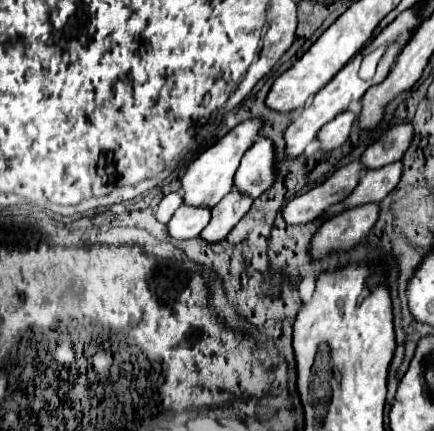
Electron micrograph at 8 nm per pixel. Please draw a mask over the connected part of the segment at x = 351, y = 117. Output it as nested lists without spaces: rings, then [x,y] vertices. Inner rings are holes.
[[[345,111],[341,115],[337,115],[333,121],[329,121],[327,125],[321,127],[317,139],[319,139],[319,149],[321,151],[333,151],[337,147],[341,147],[347,139],[349,139],[349,131],[351,125],[355,121],[355,113]]]

